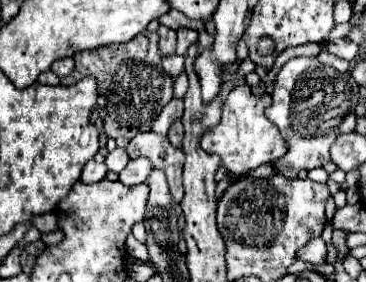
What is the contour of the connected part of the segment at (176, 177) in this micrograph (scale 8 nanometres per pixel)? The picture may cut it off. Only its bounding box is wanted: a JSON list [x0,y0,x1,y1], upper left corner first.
[126,131,184,203]

